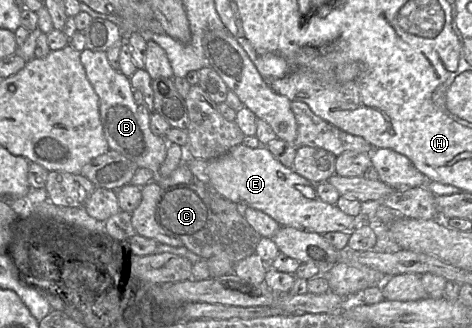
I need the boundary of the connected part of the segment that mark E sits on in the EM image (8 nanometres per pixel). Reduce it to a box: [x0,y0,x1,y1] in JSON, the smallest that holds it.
[208,144,359,235]

